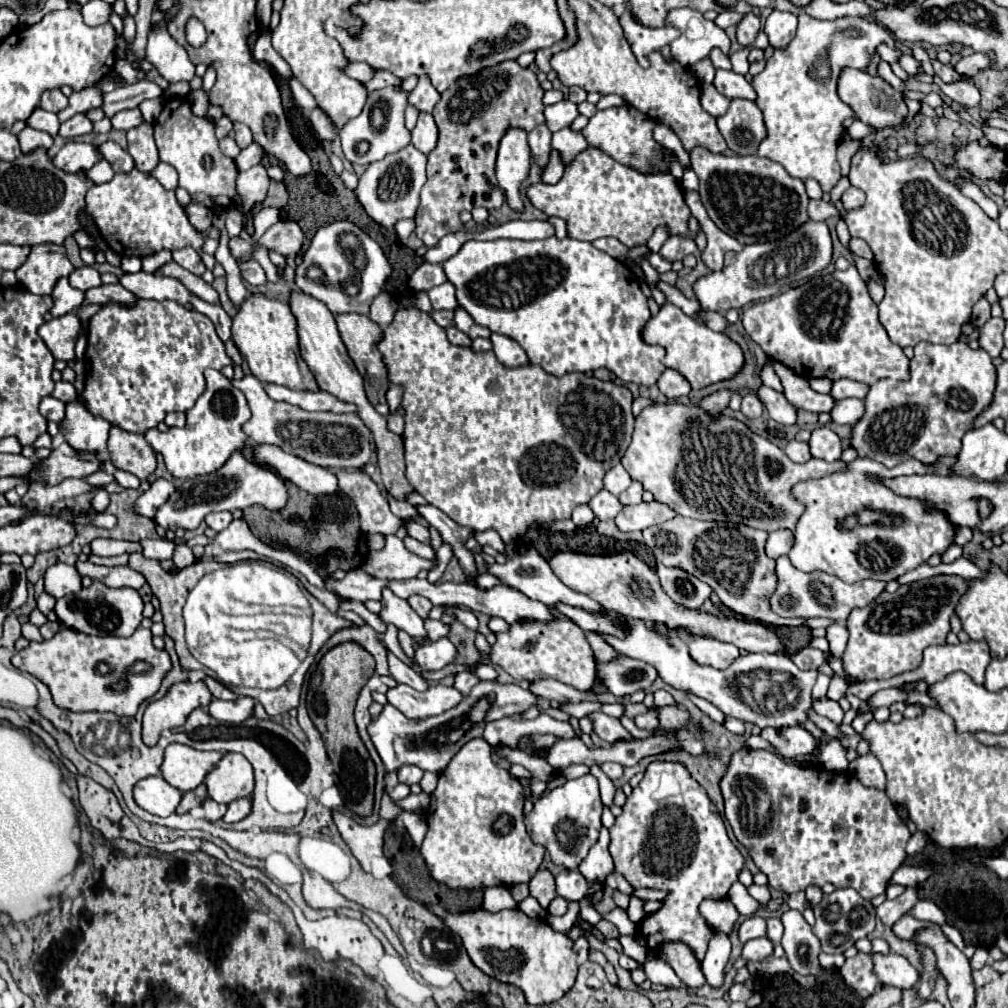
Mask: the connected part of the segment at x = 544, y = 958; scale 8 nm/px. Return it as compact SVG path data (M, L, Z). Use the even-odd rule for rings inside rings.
M478 909L474 913L460 913L460 915L448 913L444 923L454 933L458 933L462 937L472 963L480 971L484 971L486 975L490 975L502 983L510 983L510 985L520 987L530 1005L548 1005L548 1003L562 999L576 981L576 975L578 975L578 959L576 957L578 955L572 949L574 941L562 933L554 933L546 921L532 919L526 913L522 913L520 909L504 909L498 913L488 913L486 909Z

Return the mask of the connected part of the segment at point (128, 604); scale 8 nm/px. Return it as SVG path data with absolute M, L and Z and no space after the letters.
M94 581L90 587L84 587L80 593L64 595L56 601L56 615L62 625L88 633L88 635L116 635L116 637L130 637L142 621L142 597L136 589L112 589L106 587L102 581Z

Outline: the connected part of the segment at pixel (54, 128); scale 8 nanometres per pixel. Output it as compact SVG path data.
M36 109L36 111L30 115L30 119L26 121L26 125L32 125L34 129L46 131L46 133L50 133L52 137L54 137L54 135L58 133L58 129L60 129L58 117L56 117L54 113L44 111L44 109Z

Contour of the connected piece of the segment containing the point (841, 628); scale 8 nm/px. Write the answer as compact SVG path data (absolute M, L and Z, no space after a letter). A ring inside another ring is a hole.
M832 625L828 627L828 641L830 641L830 655L834 659L842 659L844 653L844 647L846 647L846 641L848 641L848 629L846 625Z

